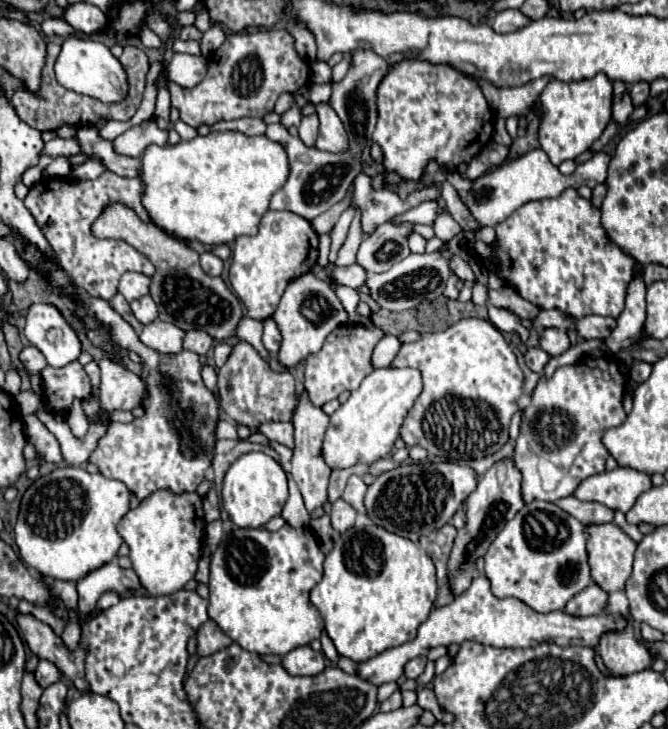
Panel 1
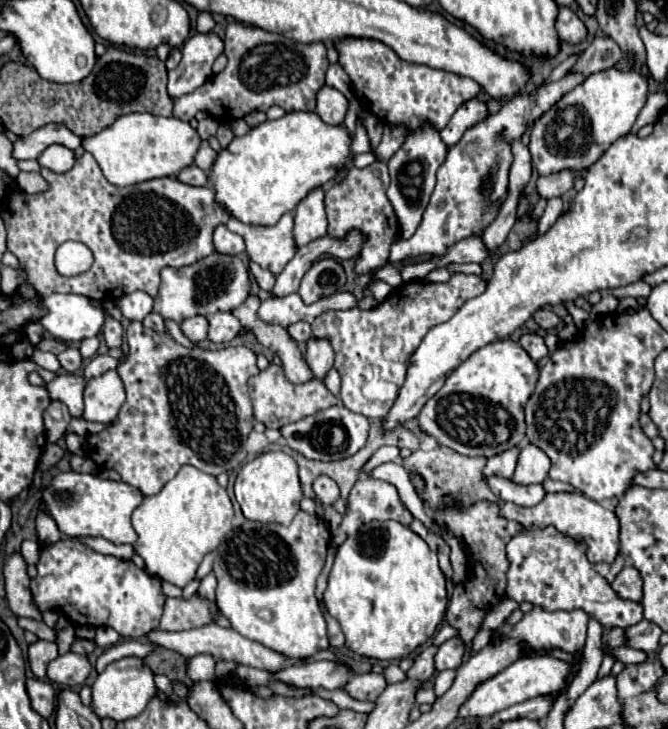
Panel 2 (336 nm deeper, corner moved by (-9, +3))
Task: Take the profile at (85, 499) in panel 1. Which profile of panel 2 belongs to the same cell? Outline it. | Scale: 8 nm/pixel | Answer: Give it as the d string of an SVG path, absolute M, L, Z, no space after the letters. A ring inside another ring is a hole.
M75 471L59 473L51 487L43 493L43 503L49 515L55 519L59 531L67 537L85 537L85 535L103 535L111 543L135 543L137 533L131 525L131 513L139 507L143 495L139 489L123 483L123 481L107 481L95 475L83 475ZM79 487L85 487L81 491Z

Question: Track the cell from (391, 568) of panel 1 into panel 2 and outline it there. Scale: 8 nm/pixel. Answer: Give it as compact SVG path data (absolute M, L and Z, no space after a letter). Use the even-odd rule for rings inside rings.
M371 521L367 525L361 525L359 531L347 537L347 541L337 549L323 601L327 605L327 611L339 621L347 645L357 655L393 661L411 655L417 647L433 637L437 625L445 617L445 581L447 579L439 569L435 553L417 533L413 533L399 521Z

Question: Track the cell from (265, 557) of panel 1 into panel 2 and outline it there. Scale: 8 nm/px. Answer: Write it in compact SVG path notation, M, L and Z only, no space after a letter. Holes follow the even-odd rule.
M299 511L287 527L279 523L245 521L241 527L227 533L217 549L213 573L217 577L217 605L231 621L231 627L243 637L257 641L267 649L275 649L291 659L307 659L317 651L327 649L327 627L315 597L315 581L323 569L329 539L331 535L325 521L305 511Z

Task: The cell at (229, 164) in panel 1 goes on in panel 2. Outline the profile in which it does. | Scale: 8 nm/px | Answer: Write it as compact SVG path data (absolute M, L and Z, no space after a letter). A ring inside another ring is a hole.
M289 111L275 121L261 123L243 137L235 137L231 145L219 153L209 181L217 191L217 201L223 203L233 217L251 225L275 225L279 217L293 211L307 193L325 187L325 183L335 179L337 171L347 169L351 159L351 135L345 125L327 125L311 111Z

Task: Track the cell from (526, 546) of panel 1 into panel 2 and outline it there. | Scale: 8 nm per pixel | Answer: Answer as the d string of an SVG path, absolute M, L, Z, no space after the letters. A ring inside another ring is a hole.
M553 527L541 531L527 529L525 533L515 535L507 545L507 557L511 561L507 571L507 597L519 603L527 601L549 611L583 609L597 619L603 629L625 629L643 619L643 605L621 599L611 589L611 583L591 567L585 557L585 545L557 533Z

